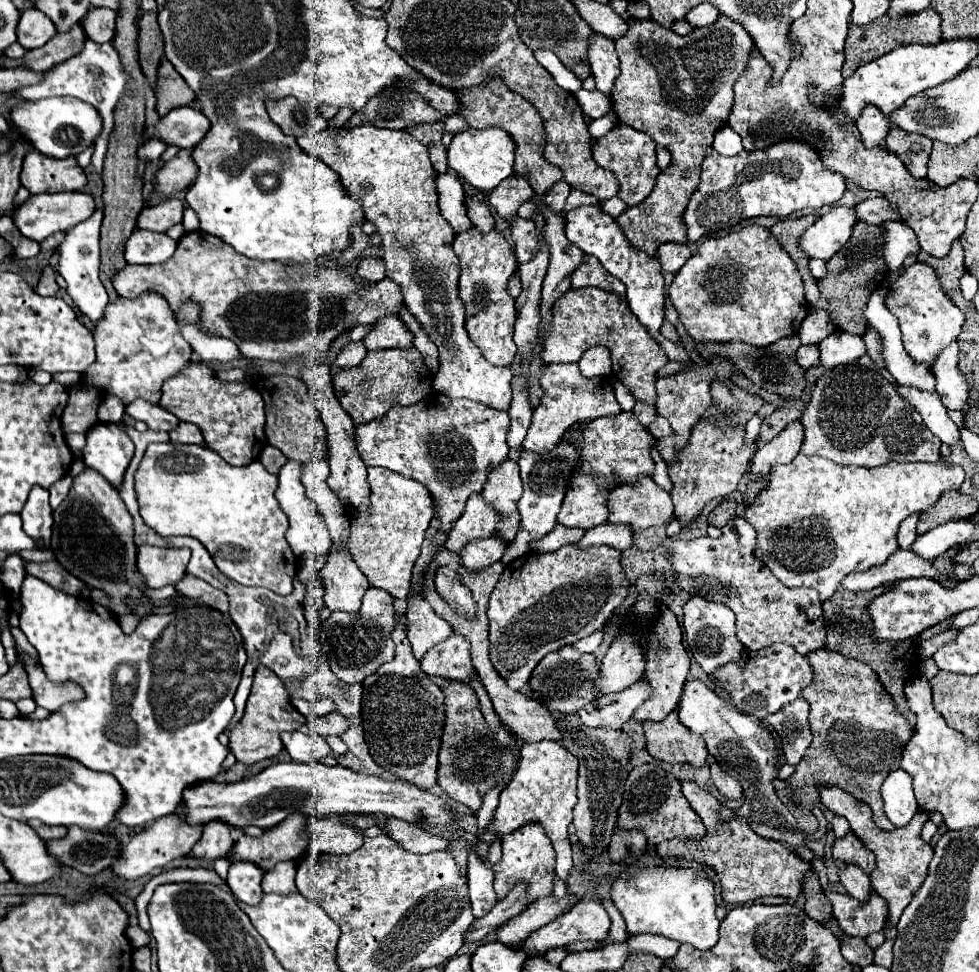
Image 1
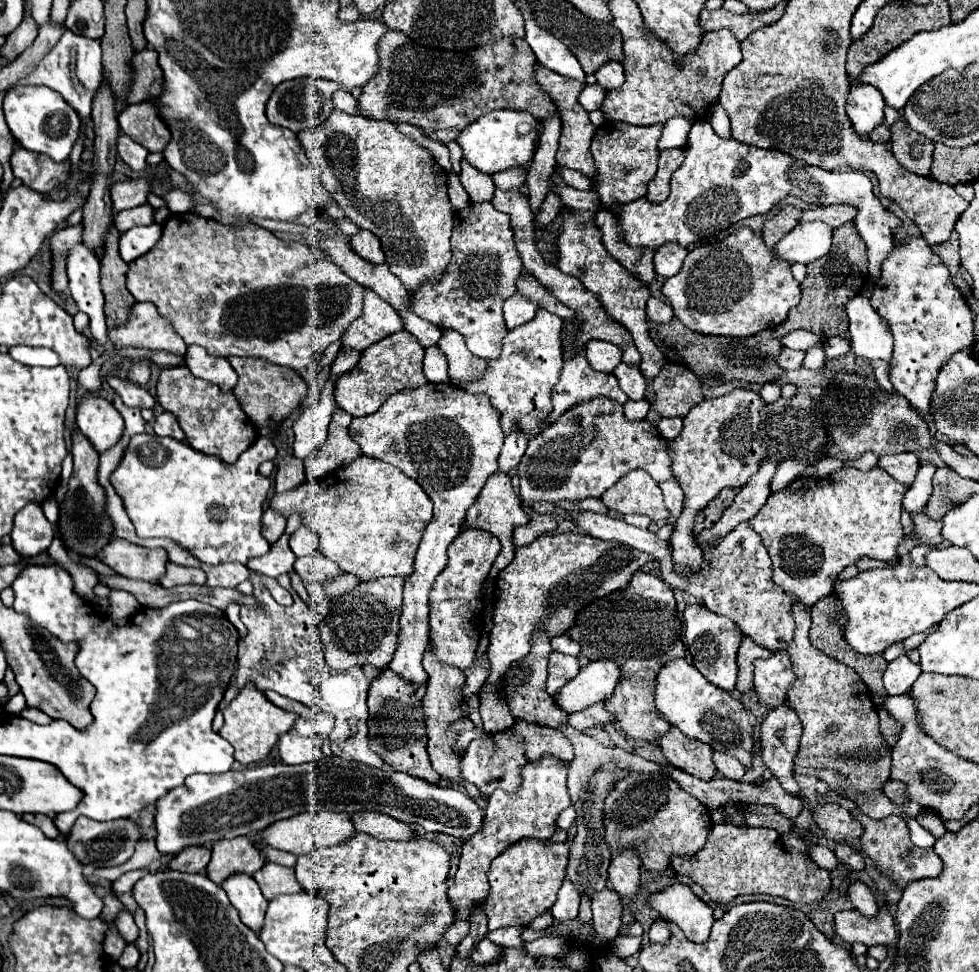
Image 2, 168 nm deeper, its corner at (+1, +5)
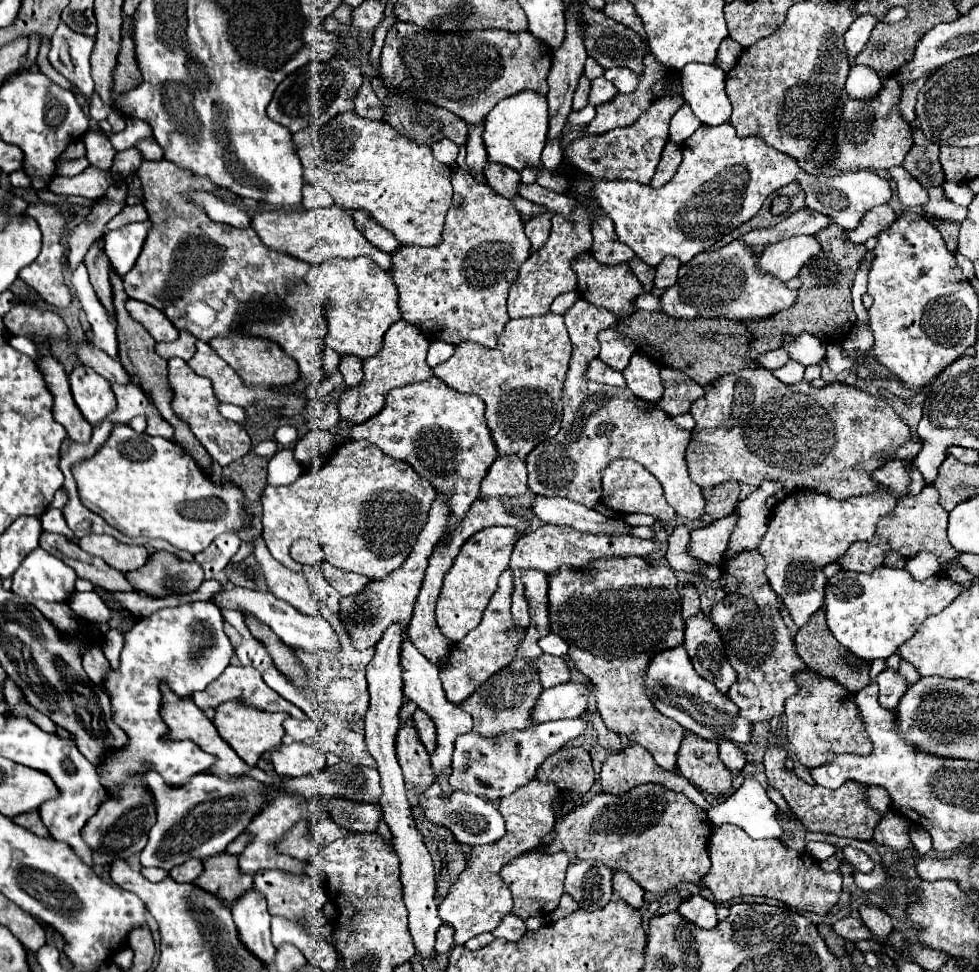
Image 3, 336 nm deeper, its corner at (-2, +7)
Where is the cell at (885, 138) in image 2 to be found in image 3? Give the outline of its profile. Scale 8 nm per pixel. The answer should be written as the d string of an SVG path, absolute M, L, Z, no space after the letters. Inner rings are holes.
M889 78L885 80L881 92L873 100L857 102L847 98L843 106L843 120L837 132L837 160L833 166L837 170L889 170L893 166L901 166L905 154L909 152L913 138L911 138L911 124L905 122L897 110L901 96L901 86Z

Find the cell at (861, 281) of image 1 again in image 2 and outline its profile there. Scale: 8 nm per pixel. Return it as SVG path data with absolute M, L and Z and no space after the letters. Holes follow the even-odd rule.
M844 224L842 228L834 230L832 248L826 256L814 260L808 264L808 274L802 282L802 300L796 308L788 312L788 318L774 328L776 336L782 338L784 334L792 330L808 330L820 336L820 340L828 340L832 336L846 338L848 328L848 316L846 316L846 304L862 290L862 286L868 280L868 256L866 256L866 244L858 236L854 224Z

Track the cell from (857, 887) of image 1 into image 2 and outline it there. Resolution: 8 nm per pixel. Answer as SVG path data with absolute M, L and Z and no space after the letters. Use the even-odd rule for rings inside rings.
M852 882L852 884L850 884L850 890L848 890L848 896L850 896L854 908L856 908L858 912L862 912L862 916L872 918L872 916L878 914L876 898L874 898L872 890L870 890L866 884L862 884L862 882Z

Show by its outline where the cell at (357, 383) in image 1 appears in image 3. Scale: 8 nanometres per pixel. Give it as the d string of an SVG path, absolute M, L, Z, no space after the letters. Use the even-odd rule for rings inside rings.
M399 320L395 322L387 332L385 332L385 338L383 338L383 350L379 350L375 356L363 360L363 380L353 386L353 388L347 388L341 398L339 398L339 414L343 420L351 420L351 422L365 422L369 420L371 416L375 416L383 404L385 404L385 396L397 388L397 386L405 386L405 384L411 384L411 382L425 382L433 376L431 368L427 366L425 362L425 356L427 356L427 348L429 348L429 340L415 328L415 326L409 326L409 322L405 320Z

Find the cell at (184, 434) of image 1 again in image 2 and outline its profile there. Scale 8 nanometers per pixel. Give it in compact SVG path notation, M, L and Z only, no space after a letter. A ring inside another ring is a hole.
M170 412L158 414L158 416L154 418L152 428L154 428L154 434L156 434L156 436L170 436L170 438L174 438L174 440L184 440L184 438L186 438L184 432L182 432L182 428L178 426L178 422L174 420L174 416L172 416Z

